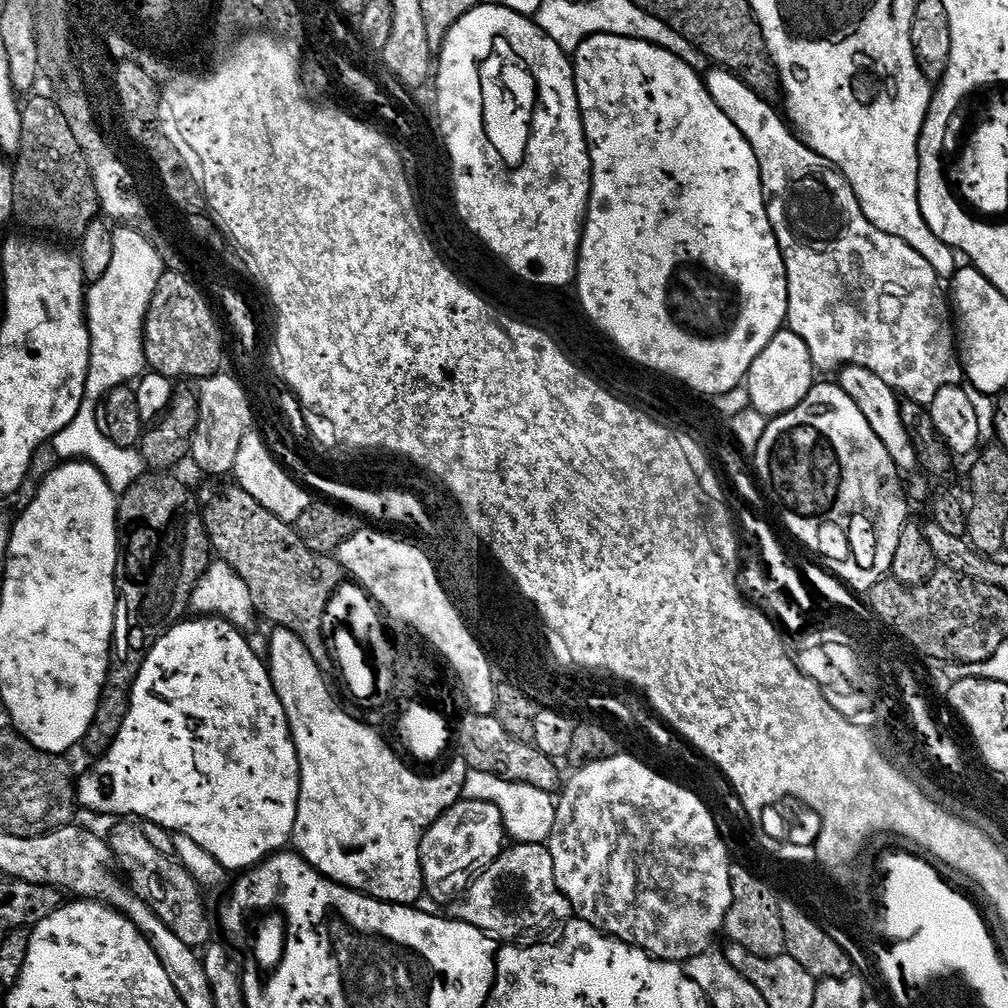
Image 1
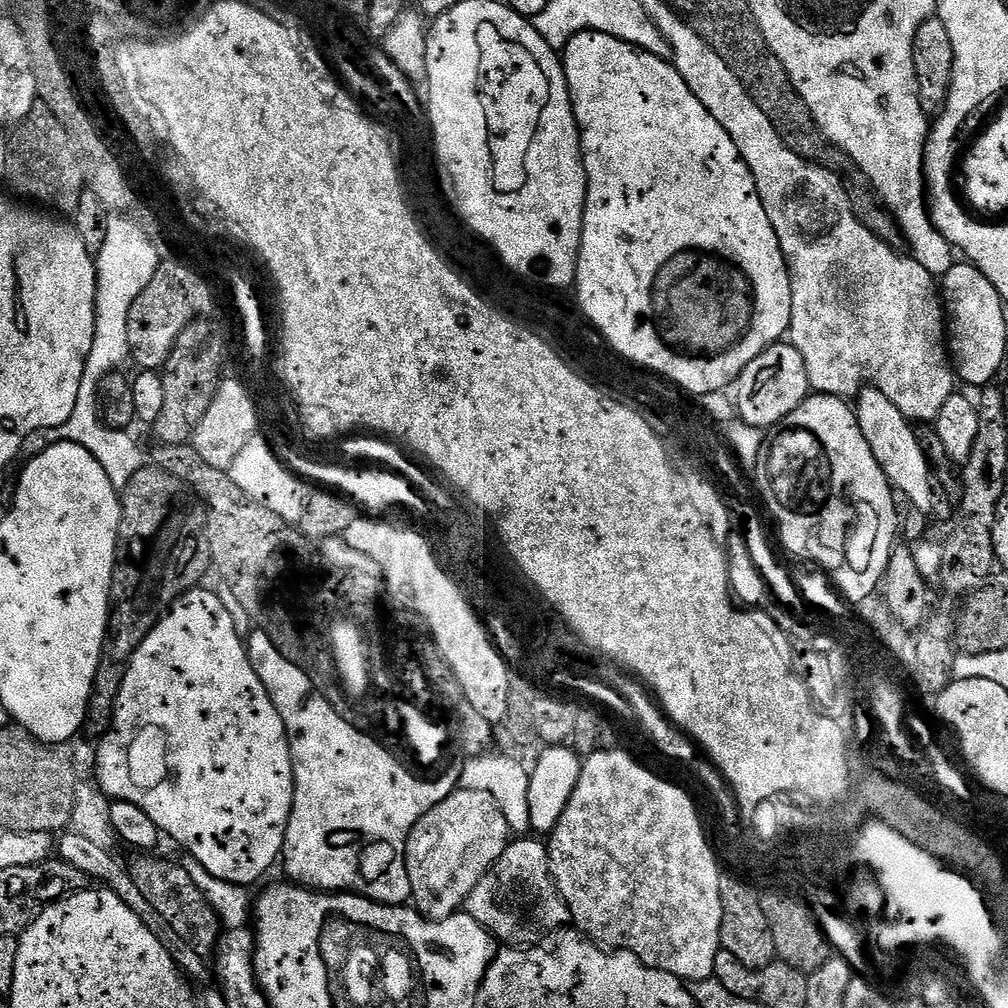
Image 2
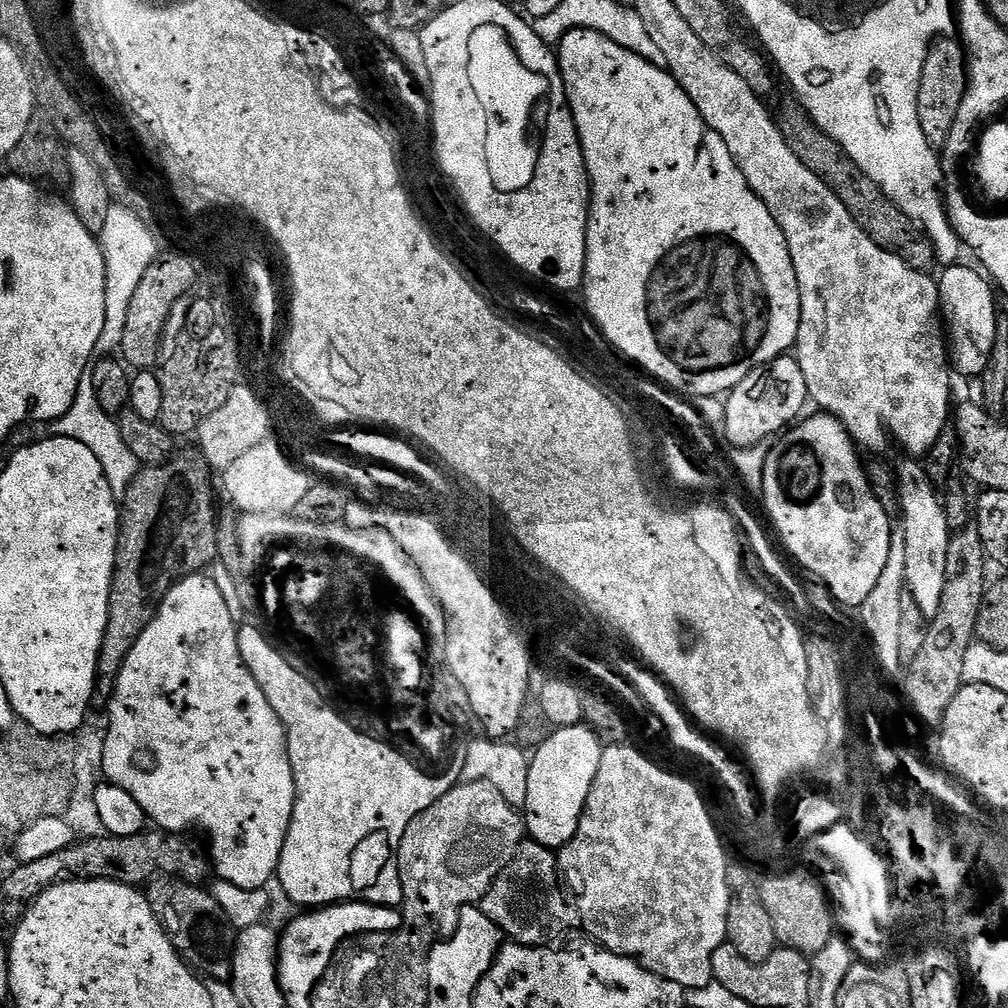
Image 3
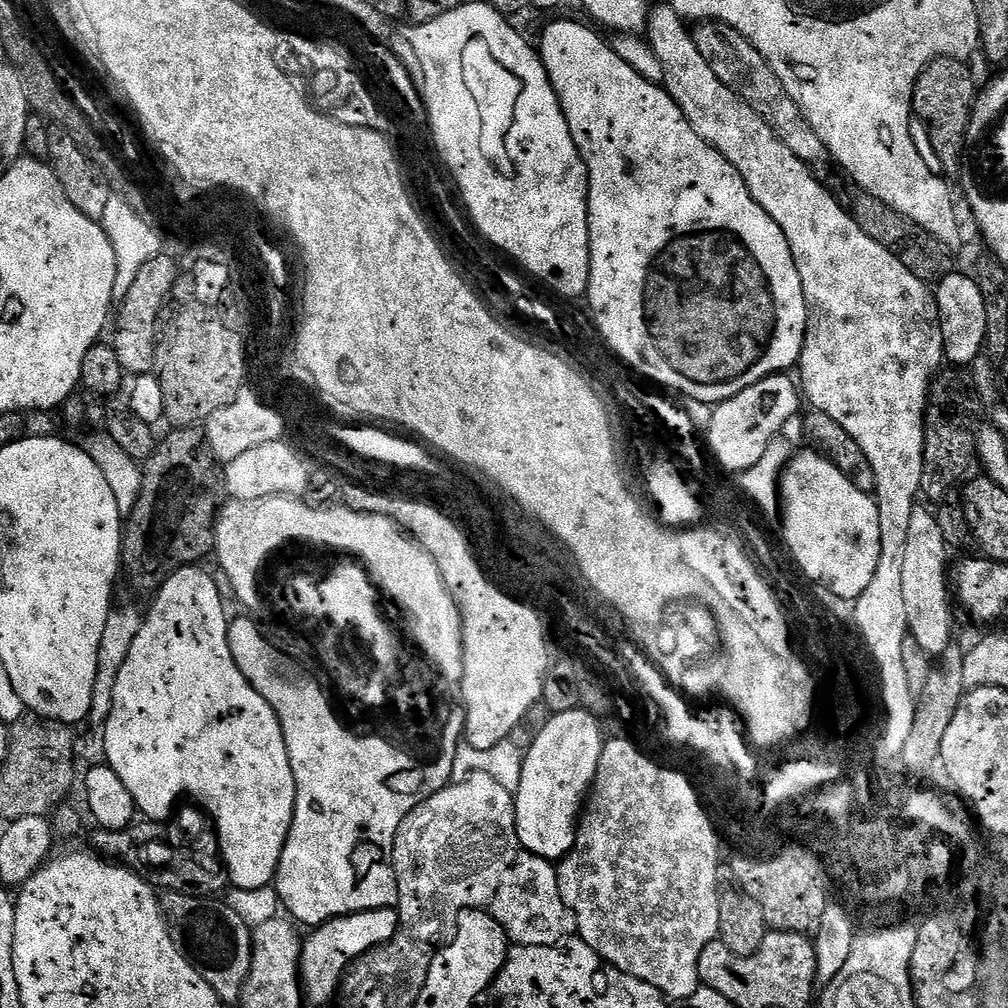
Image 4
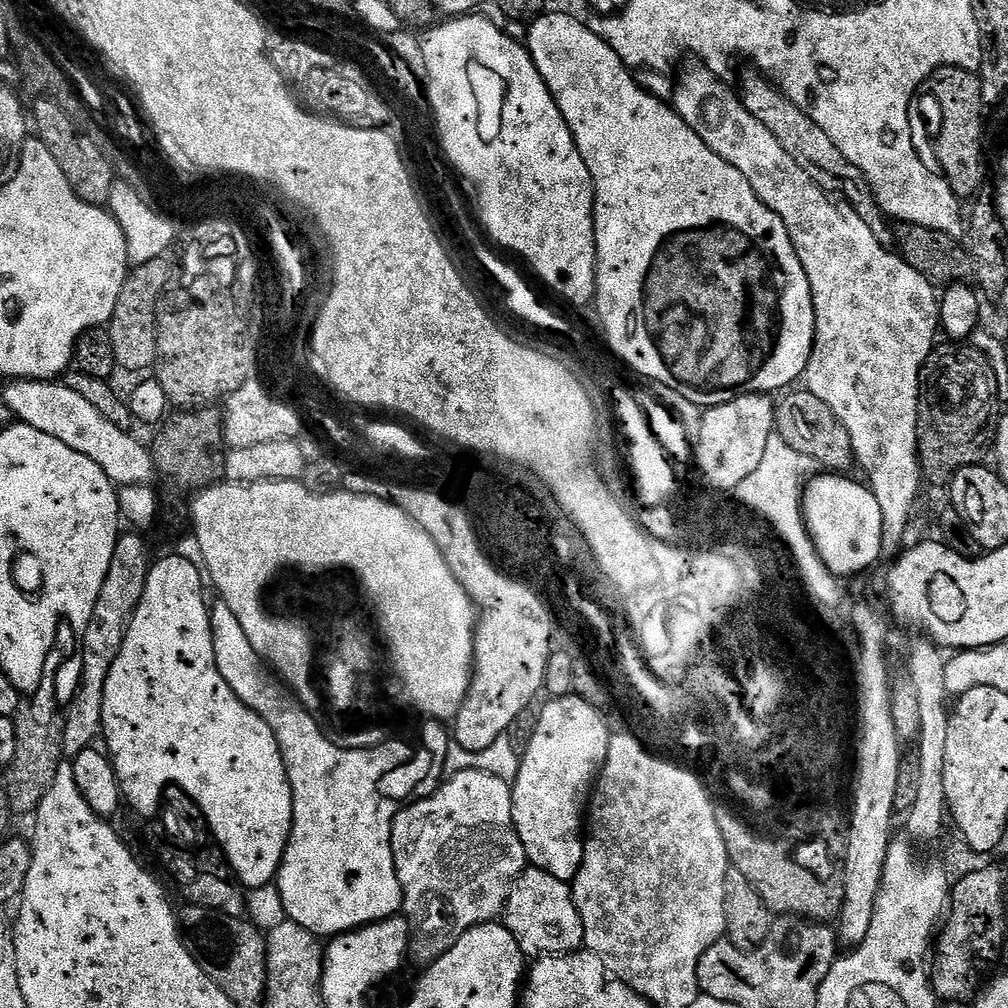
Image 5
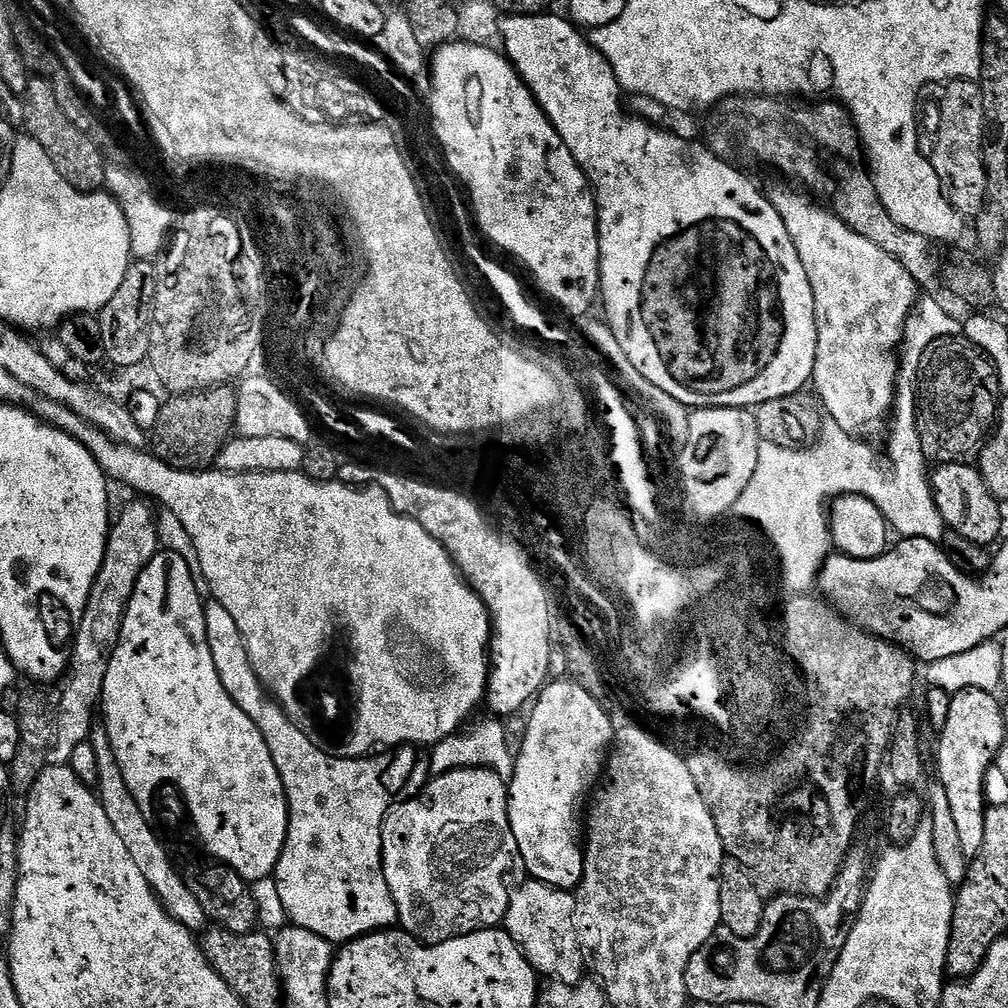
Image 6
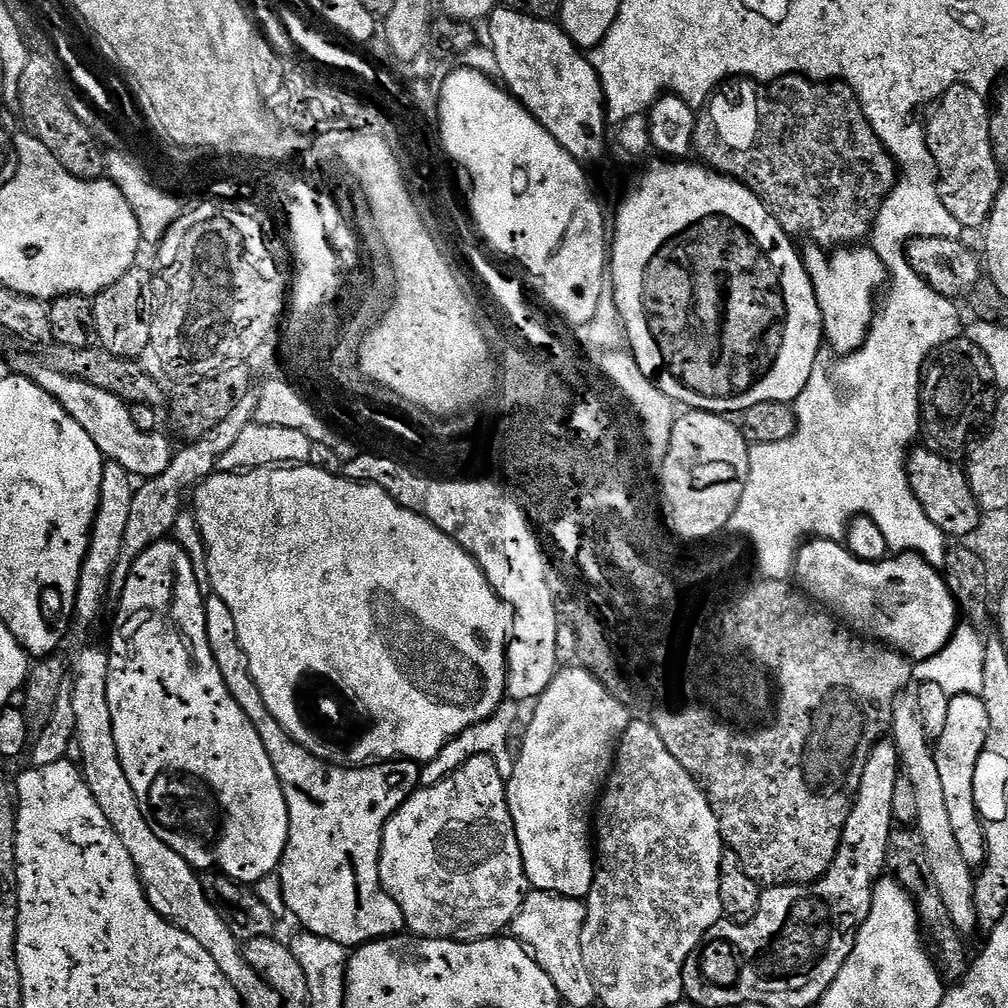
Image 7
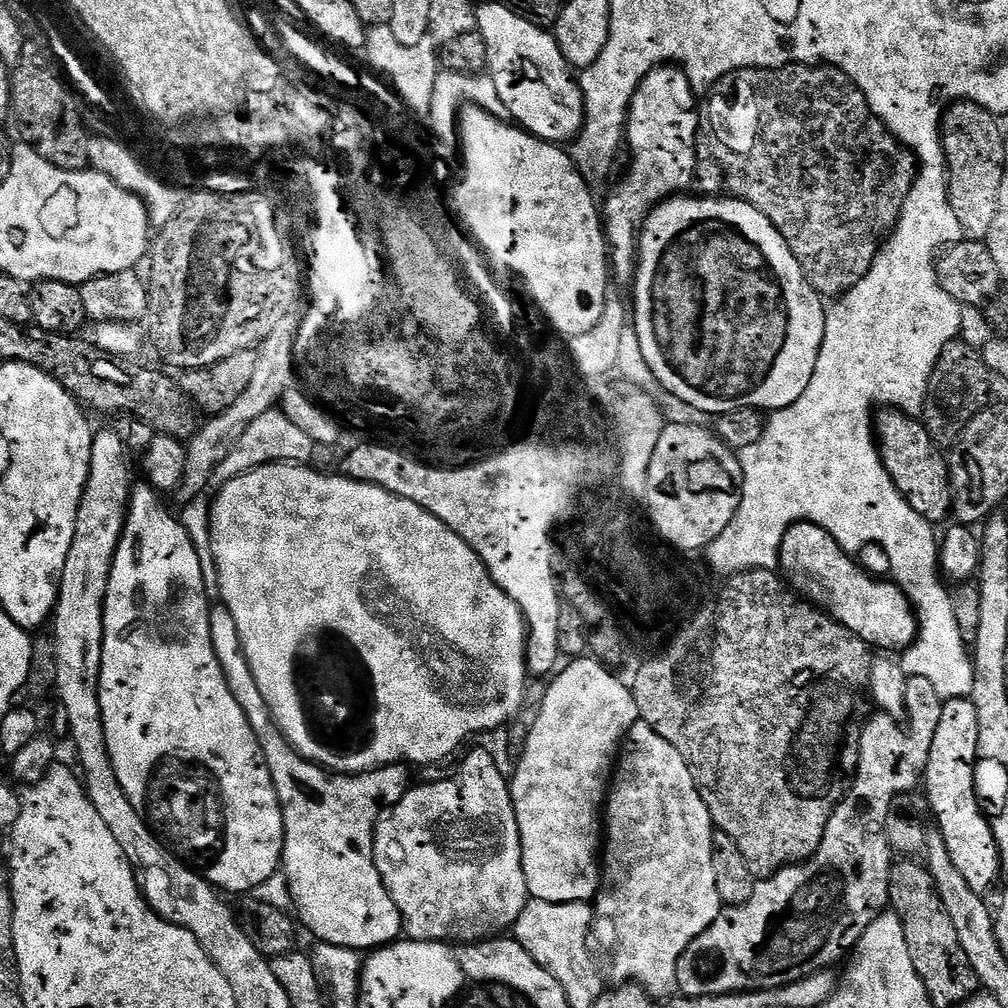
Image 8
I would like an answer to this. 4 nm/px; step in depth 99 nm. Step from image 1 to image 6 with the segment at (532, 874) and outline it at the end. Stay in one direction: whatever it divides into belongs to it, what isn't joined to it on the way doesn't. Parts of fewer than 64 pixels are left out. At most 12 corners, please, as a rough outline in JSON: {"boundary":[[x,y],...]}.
{"boundary":[[525,879],[502,925],[541,977],[586,965],[571,891]]}

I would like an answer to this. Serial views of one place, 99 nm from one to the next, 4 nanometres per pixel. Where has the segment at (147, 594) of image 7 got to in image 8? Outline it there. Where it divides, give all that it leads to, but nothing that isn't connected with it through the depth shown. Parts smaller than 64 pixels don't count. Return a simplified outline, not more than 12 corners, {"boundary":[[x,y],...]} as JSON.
{"boundary":[[147,483],[106,586],[100,709],[130,806],[184,852],[184,752],[228,796],[208,883],[281,867],[202,562]]}

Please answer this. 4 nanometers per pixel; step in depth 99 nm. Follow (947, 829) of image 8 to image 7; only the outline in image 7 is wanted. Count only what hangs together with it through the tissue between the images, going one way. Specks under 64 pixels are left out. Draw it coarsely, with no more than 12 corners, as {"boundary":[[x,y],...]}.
{"boundary":[[979,695],[949,699],[934,740],[962,858],[988,856],[974,770],[990,714]]}

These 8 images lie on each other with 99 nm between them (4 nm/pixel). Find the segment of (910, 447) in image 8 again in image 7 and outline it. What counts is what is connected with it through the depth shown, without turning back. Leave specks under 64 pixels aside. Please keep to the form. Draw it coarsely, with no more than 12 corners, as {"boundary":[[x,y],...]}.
{"boundary":[[923,446],[906,461],[930,522],[961,538],[982,517],[968,473]]}

